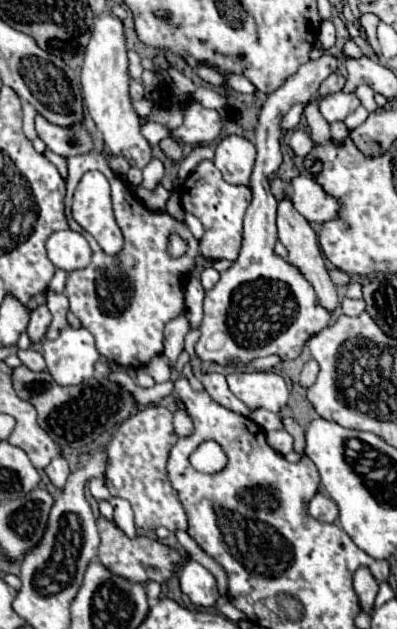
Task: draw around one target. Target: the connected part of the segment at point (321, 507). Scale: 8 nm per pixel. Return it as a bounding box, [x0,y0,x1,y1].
[308,493,338,523]

